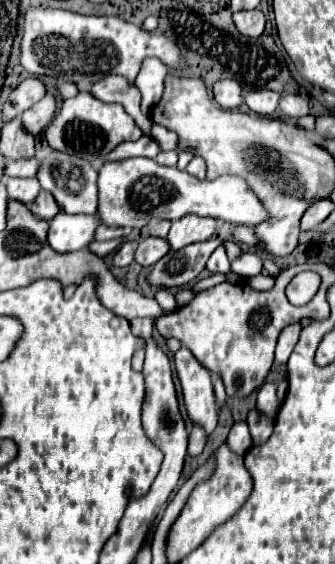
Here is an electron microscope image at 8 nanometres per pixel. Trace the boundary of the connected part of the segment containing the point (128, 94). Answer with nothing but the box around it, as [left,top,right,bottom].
[91,75,151,135]

